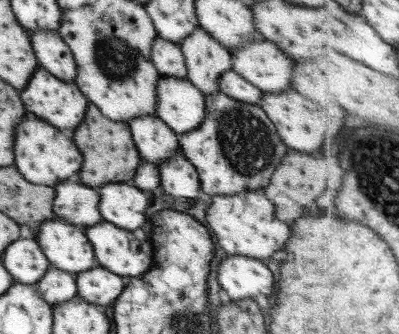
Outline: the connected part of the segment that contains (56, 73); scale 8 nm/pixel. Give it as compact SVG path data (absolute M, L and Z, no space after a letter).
M36 30L29 32L28 39L39 68L64 82L73 82L76 78L76 65L71 51L55 32Z

